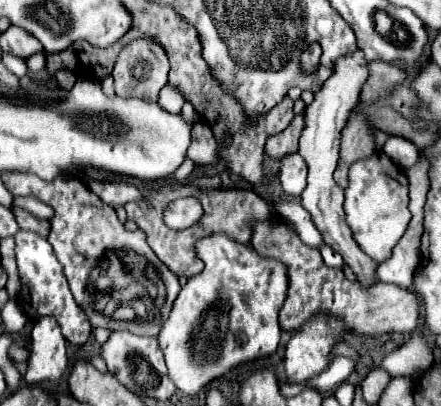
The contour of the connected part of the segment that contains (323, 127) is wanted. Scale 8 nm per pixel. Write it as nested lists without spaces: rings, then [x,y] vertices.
[[[362,50],[354,52],[354,56],[346,56],[346,58],[338,60],[336,72],[332,74],[332,78],[326,80],[322,90],[316,94],[314,102],[306,108],[306,128],[301,133],[300,150],[298,150],[300,156],[304,156],[304,160],[308,164],[308,186],[302,192],[302,206],[312,214],[312,222],[320,230],[324,242],[330,244],[344,258],[344,262],[352,268],[352,272],[362,288],[370,288],[378,282],[378,278],[376,278],[378,262],[374,262],[370,256],[366,256],[354,242],[352,232],[350,232],[348,224],[344,222],[344,210],[342,210],[344,192],[334,182],[332,172],[336,170],[336,164],[338,164],[340,132],[346,126],[350,110],[358,102],[358,96],[360,96],[362,84],[366,82],[366,76],[368,76],[368,68],[366,68]]]

